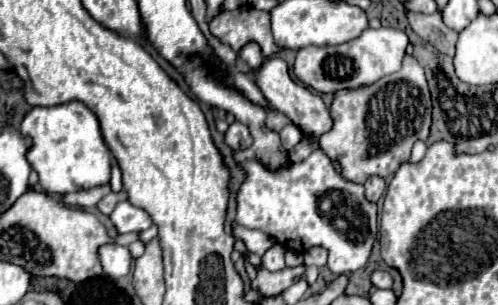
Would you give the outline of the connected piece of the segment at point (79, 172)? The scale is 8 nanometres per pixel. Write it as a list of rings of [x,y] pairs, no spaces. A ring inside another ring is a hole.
[[[82,102],[34,106],[20,122],[20,134],[30,138],[28,162],[38,172],[46,192],[66,194],[110,182],[112,154],[100,134],[96,114]]]

